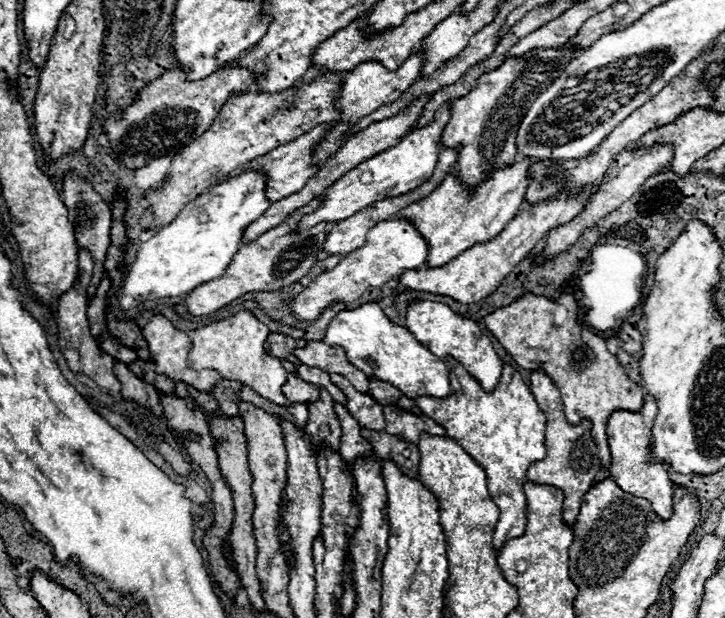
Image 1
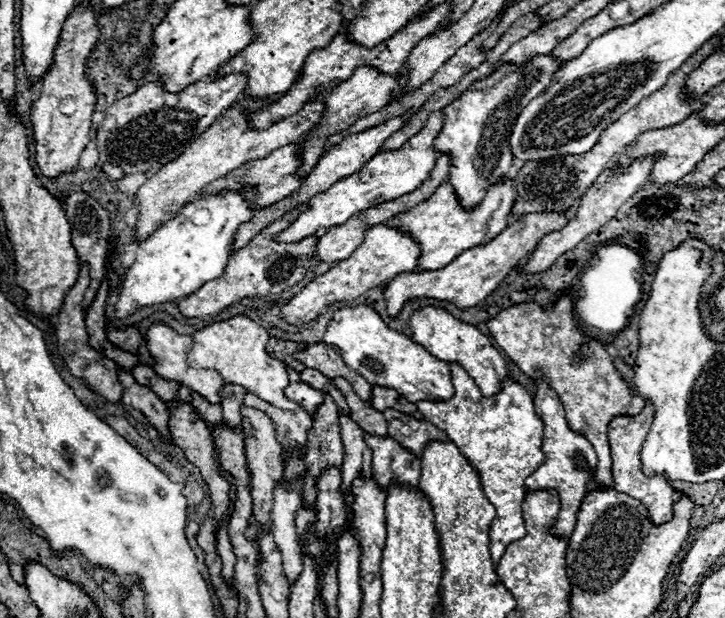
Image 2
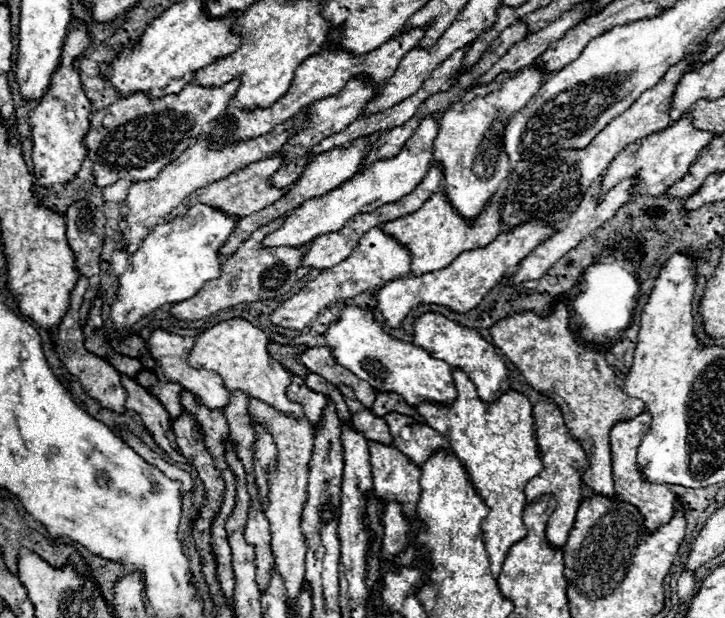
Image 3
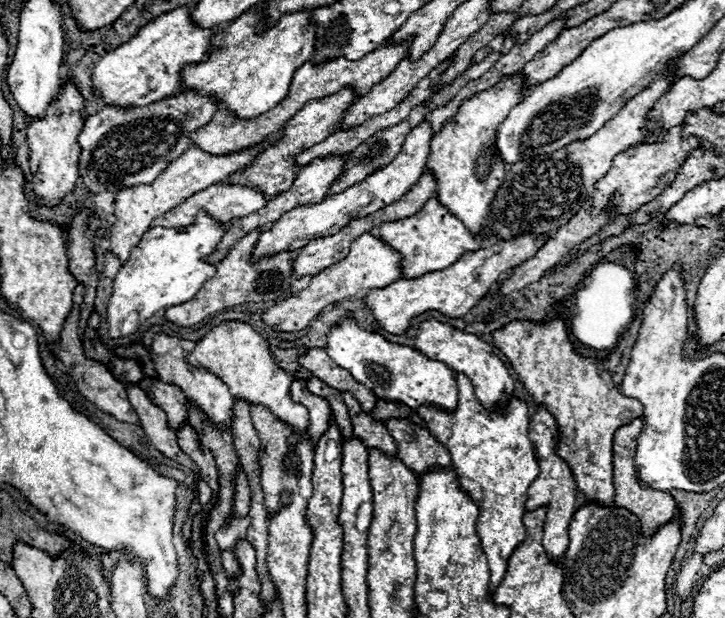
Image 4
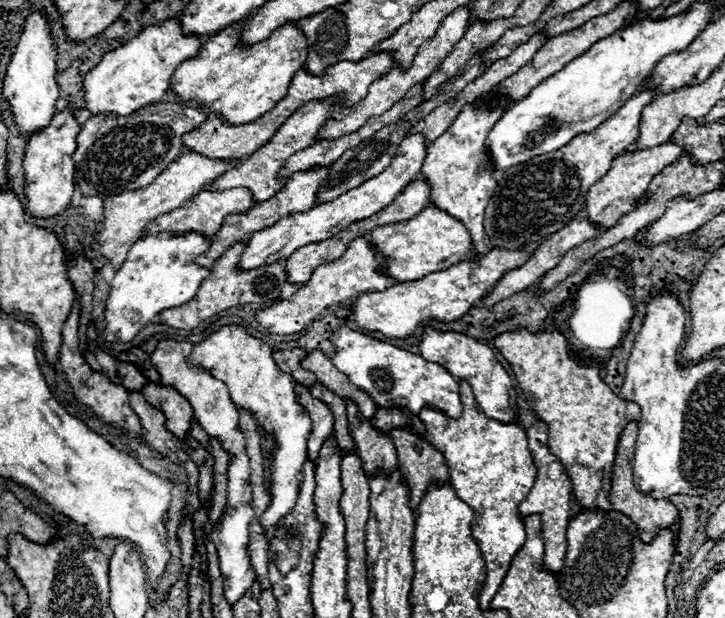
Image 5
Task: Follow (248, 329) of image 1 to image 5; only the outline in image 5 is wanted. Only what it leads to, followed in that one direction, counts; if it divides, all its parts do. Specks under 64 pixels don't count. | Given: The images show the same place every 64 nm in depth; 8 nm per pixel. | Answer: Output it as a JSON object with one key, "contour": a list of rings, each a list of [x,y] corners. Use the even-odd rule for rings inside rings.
{"contour":[[[236,324],[234,326],[222,326],[220,330],[210,334],[206,340],[196,344],[192,354],[190,354],[190,362],[194,366],[208,370],[210,374],[214,374],[214,378],[222,380],[230,392],[232,402],[238,408],[248,408],[254,414],[256,424],[270,430],[278,440],[278,450],[274,452],[274,466],[272,466],[274,468],[272,470],[272,488],[270,488],[272,490],[272,502],[270,502],[266,514],[262,514],[260,524],[264,526],[268,542],[270,542],[270,558],[274,554],[278,554],[278,566],[282,572],[286,572],[298,562],[300,544],[286,542],[286,540],[292,540],[288,536],[276,538],[274,526],[296,504],[298,484],[302,480],[300,476],[302,476],[304,454],[308,452],[306,442],[308,442],[308,434],[312,428],[308,412],[294,398],[296,380],[276,366],[276,362],[272,358],[272,348],[266,342],[250,336],[246,332],[246,328],[236,326]]]}

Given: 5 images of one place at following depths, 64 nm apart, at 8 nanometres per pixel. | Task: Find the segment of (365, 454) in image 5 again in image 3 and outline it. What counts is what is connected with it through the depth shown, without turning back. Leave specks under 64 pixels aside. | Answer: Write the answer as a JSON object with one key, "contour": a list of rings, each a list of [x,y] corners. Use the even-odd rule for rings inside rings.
{"contour":[[[338,386],[342,396],[346,398],[346,404],[350,406],[350,420],[354,424],[356,430],[360,430],[362,434],[366,434],[368,440],[376,440],[376,442],[392,442],[392,436],[388,432],[388,424],[384,418],[372,414],[370,410],[366,410],[366,406],[362,402],[358,402],[358,398],[354,398],[354,392],[348,386]]]}

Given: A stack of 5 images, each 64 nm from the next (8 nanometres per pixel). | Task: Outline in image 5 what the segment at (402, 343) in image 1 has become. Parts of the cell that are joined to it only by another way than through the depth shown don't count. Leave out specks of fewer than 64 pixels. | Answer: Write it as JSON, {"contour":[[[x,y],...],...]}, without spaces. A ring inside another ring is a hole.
{"contour":[[[348,326],[334,330],[330,342],[336,348],[336,354],[332,356],[334,366],[342,370],[354,386],[366,390],[378,406],[404,406],[412,410],[412,414],[418,414],[422,408],[434,408],[452,418],[462,414],[462,402],[458,394],[460,382],[444,366],[428,362],[408,350],[380,342],[372,336],[350,330]]]}

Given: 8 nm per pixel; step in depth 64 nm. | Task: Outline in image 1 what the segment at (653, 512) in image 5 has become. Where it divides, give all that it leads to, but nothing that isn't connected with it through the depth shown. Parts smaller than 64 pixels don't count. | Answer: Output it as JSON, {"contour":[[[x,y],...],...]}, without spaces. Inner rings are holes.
{"contour":[[[650,394],[644,396],[644,406],[640,412],[630,410],[614,410],[608,418],[608,446],[610,446],[610,476],[618,480],[618,486],[634,496],[642,496],[652,502],[654,512],[660,518],[672,516],[672,490],[674,484],[668,478],[668,468],[662,462],[650,462],[650,432],[654,426],[654,418],[658,414],[656,402]]]}

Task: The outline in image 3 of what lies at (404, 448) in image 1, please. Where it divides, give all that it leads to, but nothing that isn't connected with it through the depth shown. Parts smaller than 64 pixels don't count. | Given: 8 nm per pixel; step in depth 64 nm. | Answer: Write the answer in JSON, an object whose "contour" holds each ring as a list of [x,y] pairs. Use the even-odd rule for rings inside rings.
{"contour":[[[368,442],[370,448],[370,466],[372,466],[372,488],[386,504],[388,500],[398,500],[404,506],[404,512],[408,516],[416,514],[416,504],[420,498],[420,468],[408,460],[406,454],[402,454],[394,444],[386,446],[380,442]]]}

